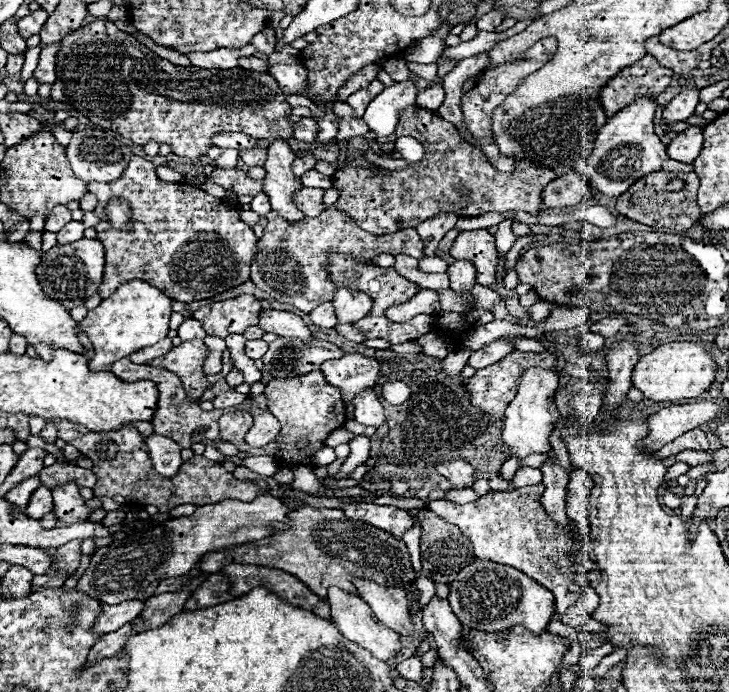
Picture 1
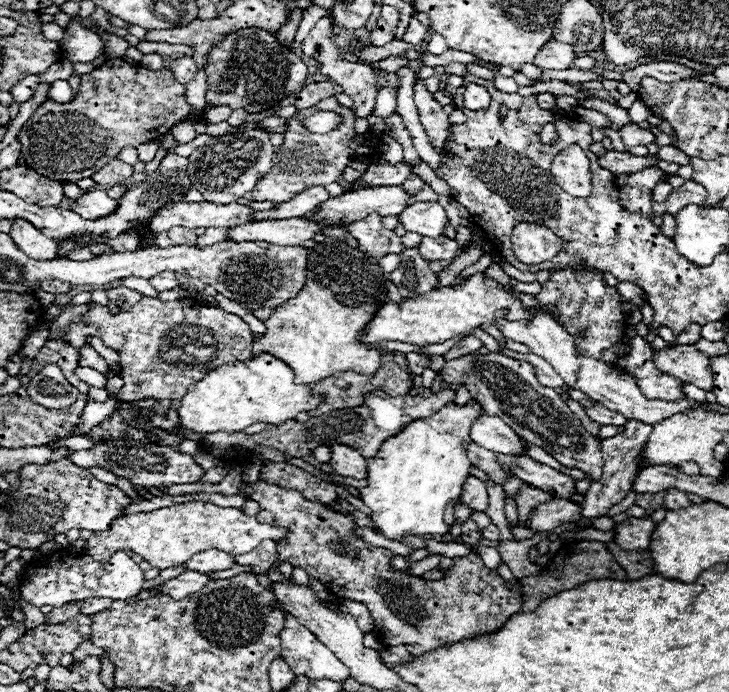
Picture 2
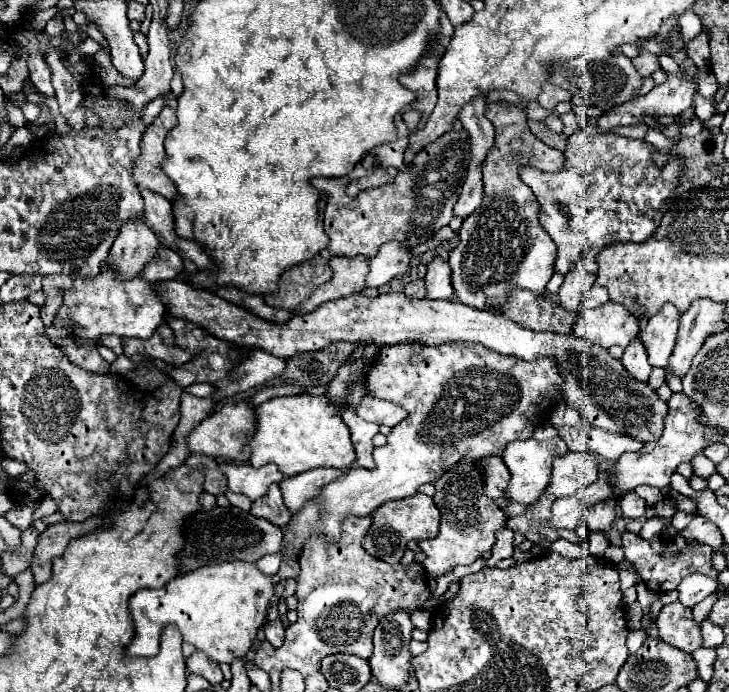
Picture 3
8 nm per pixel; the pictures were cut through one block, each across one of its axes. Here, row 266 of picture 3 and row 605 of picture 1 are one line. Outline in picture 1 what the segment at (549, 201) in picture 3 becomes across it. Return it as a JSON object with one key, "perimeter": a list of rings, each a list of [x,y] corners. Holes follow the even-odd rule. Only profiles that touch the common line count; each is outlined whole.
{"perimeter":[[[536,484],[536,486],[516,488],[512,492],[490,492],[490,494],[480,496],[476,502],[470,502],[470,504],[456,504],[456,502],[440,498],[440,500],[428,500],[426,508],[432,510],[434,514],[438,514],[440,518],[444,518],[446,522],[458,526],[462,530],[462,534],[470,538],[476,558],[492,560],[492,562],[506,564],[506,566],[514,566],[514,568],[522,570],[524,574],[528,574],[532,580],[536,580],[540,586],[548,588],[554,594],[554,598],[556,598],[556,612],[564,614],[566,608],[576,602],[578,592],[580,592],[580,588],[574,584],[576,572],[572,572],[572,566],[574,564],[582,564],[584,570],[590,572],[590,570],[594,570],[594,562],[590,562],[586,558],[586,552],[584,552],[582,544],[576,538],[568,536],[562,528],[558,528],[556,522],[552,522],[546,516],[544,508],[540,504],[542,490],[544,490],[544,486]]]}

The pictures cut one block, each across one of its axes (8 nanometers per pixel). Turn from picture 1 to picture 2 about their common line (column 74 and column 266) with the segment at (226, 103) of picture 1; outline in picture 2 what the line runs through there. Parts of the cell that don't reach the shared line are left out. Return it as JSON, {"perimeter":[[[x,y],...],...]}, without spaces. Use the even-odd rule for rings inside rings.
{"perimeter":[[[240,28],[228,34],[220,44],[212,46],[204,70],[208,76],[206,102],[212,106],[230,106],[232,110],[252,106],[244,108],[250,114],[270,110],[268,106],[298,92],[308,78],[306,62],[262,28]]]}

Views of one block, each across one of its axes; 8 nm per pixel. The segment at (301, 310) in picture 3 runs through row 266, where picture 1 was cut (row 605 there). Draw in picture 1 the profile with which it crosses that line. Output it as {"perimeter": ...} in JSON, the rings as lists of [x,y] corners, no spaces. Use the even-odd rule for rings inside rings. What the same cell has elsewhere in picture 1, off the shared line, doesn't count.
{"perimeter":[[[330,586],[328,588],[328,600],[332,604],[332,622],[338,626],[338,630],[342,632],[344,638],[348,638],[350,642],[360,644],[362,648],[366,648],[370,654],[374,654],[376,658],[380,658],[384,662],[398,654],[398,650],[400,650],[400,638],[398,638],[398,634],[394,630],[382,626],[374,618],[370,606],[362,598],[358,598],[356,594],[344,592],[344,590],[336,588],[336,586]]]}

